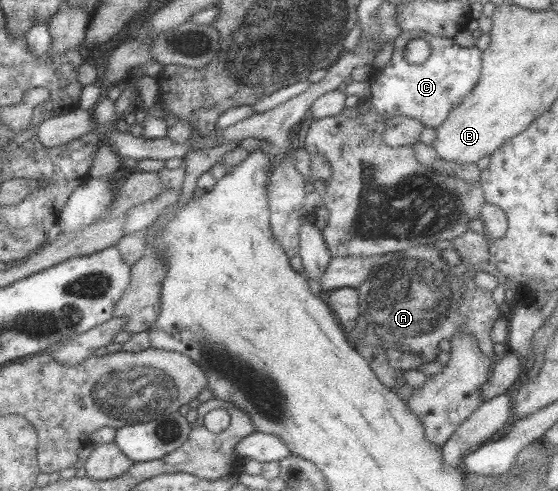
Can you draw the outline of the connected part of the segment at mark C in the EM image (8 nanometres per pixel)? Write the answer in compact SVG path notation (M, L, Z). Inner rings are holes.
M409 30L405 32L400 32L391 42L393 45L393 53L389 63L386 67L380 69L370 84L370 104L371 106L385 119L391 118L392 116L403 115L409 118L414 118L424 124L425 127L437 128L449 114L449 111L461 102L462 98L465 98L471 89L475 86L477 79L480 77L481 70L481 58L482 53L476 48L476 46L471 46L470 48L461 48L457 46L453 39L441 38L438 36L433 36L430 34L425 34L423 31L419 30ZM412 38L422 38L427 45L429 45L429 56L423 64L409 64L403 60L403 49L405 45Z

